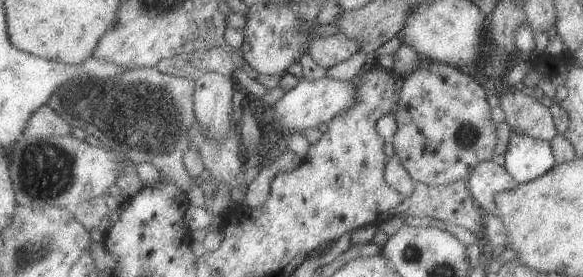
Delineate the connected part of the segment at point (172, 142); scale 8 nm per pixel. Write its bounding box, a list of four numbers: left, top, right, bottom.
[50,66,198,193]

